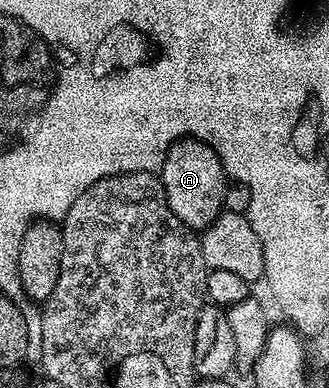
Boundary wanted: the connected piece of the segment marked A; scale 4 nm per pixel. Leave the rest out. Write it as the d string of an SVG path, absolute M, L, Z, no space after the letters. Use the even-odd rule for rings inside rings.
M195 139L173 141L158 176L164 185L170 211L174 211L174 215L178 215L178 219L182 219L188 229L208 229L221 215L224 209L226 174L218 155L206 143Z

